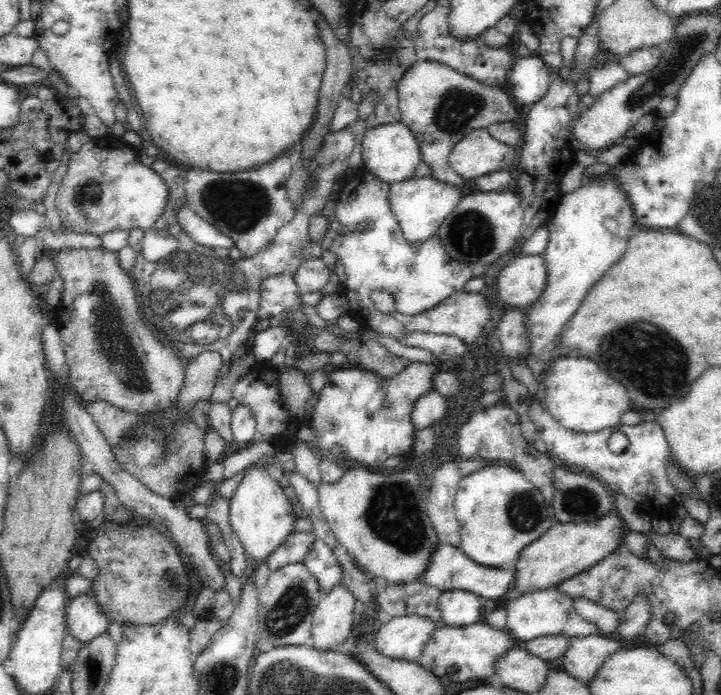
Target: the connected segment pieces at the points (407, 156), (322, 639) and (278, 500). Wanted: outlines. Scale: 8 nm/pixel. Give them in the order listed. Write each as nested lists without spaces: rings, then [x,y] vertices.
[[[401,122],[368,128],[361,144],[364,167],[378,180],[383,180],[389,185],[394,182],[402,182],[406,178],[414,178],[416,167],[418,164],[422,164],[422,153],[420,153],[418,144],[412,130]]]
[[[342,583],[334,584],[330,592],[322,594],[311,624],[313,648],[334,651],[350,636],[356,602]]]
[[[252,466],[246,470],[246,475],[230,498],[230,524],[241,540],[251,566],[257,566],[258,563],[264,562],[288,538],[288,534],[294,531],[294,520],[297,517],[295,504],[286,497],[284,489],[278,481],[269,476],[266,467]]]

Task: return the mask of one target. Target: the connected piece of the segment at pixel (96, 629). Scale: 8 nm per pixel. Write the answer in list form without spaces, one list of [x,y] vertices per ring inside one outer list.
[[[90,591],[78,594],[76,598],[68,597],[66,622],[67,630],[81,644],[92,642],[95,637],[106,632],[109,625],[106,614],[96,603],[96,599],[90,595]]]

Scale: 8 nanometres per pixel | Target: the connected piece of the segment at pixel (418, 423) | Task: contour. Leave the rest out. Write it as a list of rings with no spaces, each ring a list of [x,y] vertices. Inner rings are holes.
[[[431,391],[417,399],[416,405],[410,412],[410,419],[414,423],[414,429],[430,427],[436,420],[444,420],[452,414],[452,406],[446,397],[438,392]]]

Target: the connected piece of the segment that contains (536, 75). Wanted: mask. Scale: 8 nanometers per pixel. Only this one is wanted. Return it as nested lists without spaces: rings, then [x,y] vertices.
[[[538,54],[517,56],[508,73],[510,94],[526,108],[538,102],[548,90],[552,72]]]

